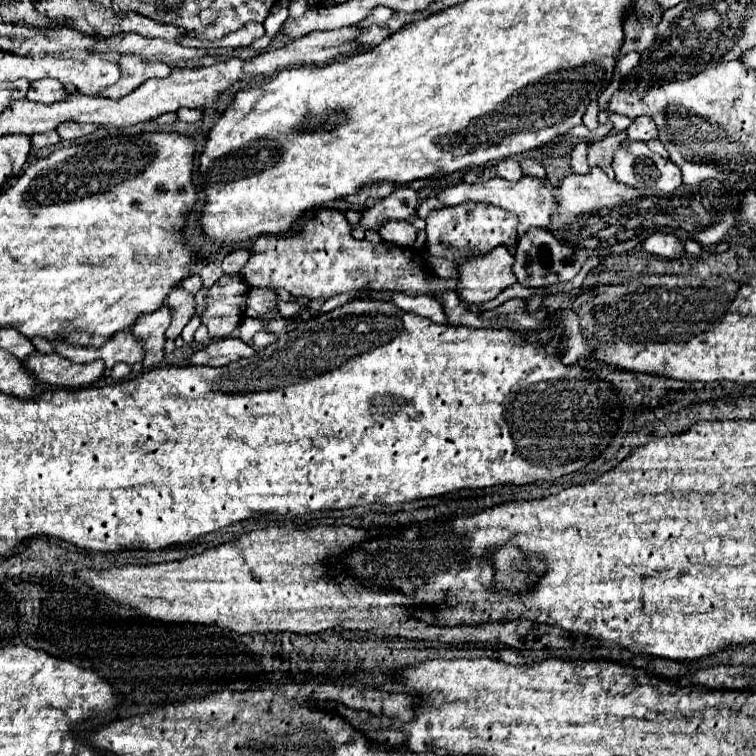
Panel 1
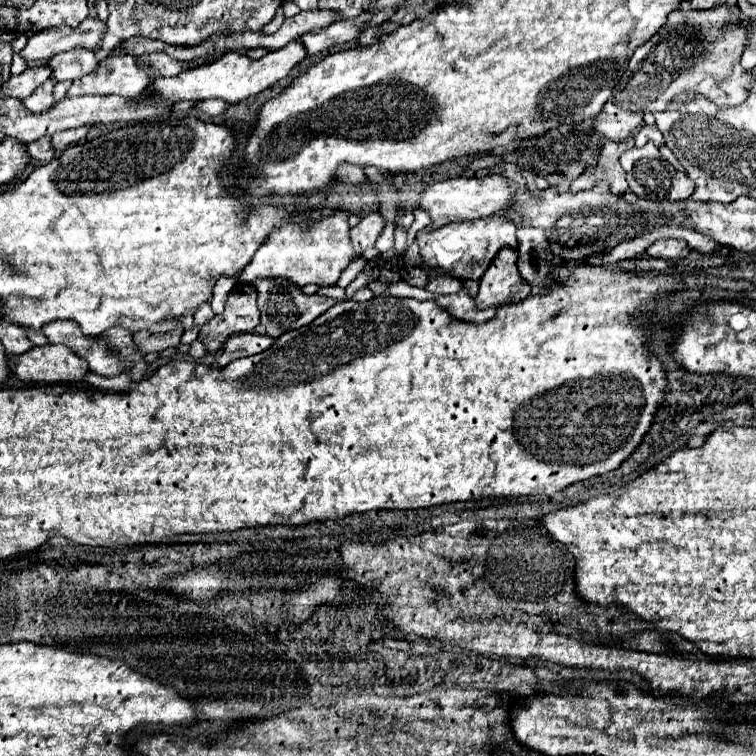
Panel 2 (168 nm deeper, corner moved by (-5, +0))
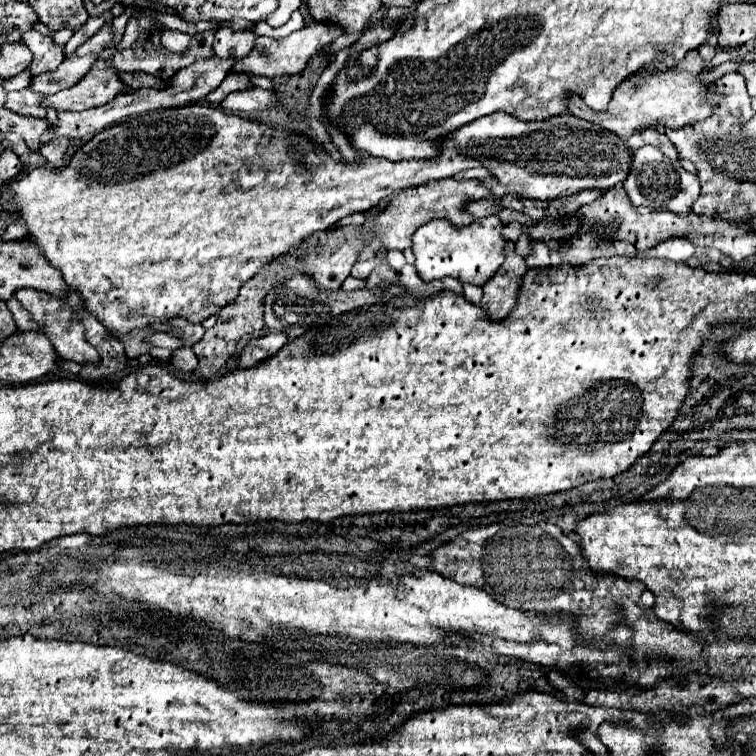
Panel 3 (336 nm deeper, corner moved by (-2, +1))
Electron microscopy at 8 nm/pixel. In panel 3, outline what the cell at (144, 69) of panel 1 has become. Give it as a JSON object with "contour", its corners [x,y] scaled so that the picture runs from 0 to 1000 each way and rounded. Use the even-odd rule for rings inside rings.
{"contour":[[[128,81],[102,112],[58,127],[53,139],[77,147],[112,147],[144,136],[163,118],[165,112],[149,94],[147,81]]]}

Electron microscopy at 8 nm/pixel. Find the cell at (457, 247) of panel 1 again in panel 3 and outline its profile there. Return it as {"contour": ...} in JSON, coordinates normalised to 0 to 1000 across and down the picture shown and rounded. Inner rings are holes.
{"contour":[[[655,284],[628,290],[623,298],[610,300],[610,303],[583,290],[567,292],[565,298],[552,303],[545,312],[545,331],[554,366],[562,374],[573,369],[586,369],[586,366],[602,366],[610,374],[626,374],[626,377],[644,374],[668,343],[665,337],[668,319],[660,308],[663,300],[665,295]]]}

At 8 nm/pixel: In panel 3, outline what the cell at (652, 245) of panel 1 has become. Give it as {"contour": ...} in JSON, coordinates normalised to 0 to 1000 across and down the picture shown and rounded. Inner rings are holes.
{"contour":[[[901,313],[882,316],[858,332],[861,340],[877,340],[877,343],[893,343],[893,345],[906,345],[917,335],[919,335],[919,324]]]}

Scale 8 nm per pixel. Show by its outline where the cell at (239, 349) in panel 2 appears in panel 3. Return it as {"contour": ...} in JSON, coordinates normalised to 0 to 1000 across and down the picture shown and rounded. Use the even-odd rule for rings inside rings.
{"contour":[[[356,440],[345,448],[332,448],[316,472],[316,485],[321,485],[321,488],[337,485],[345,478],[356,475],[361,467],[366,467],[374,456],[380,456],[377,440]]]}

